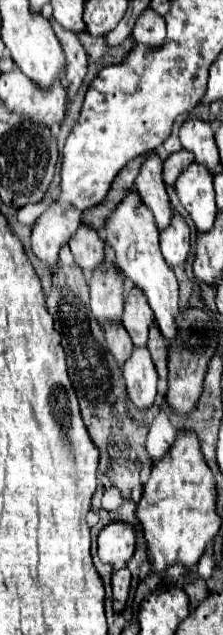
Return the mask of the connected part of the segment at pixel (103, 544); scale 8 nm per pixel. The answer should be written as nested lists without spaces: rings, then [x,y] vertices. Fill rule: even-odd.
[[[110,523],[98,535],[98,557],[114,569],[126,567],[134,555],[136,533],[126,523]]]

